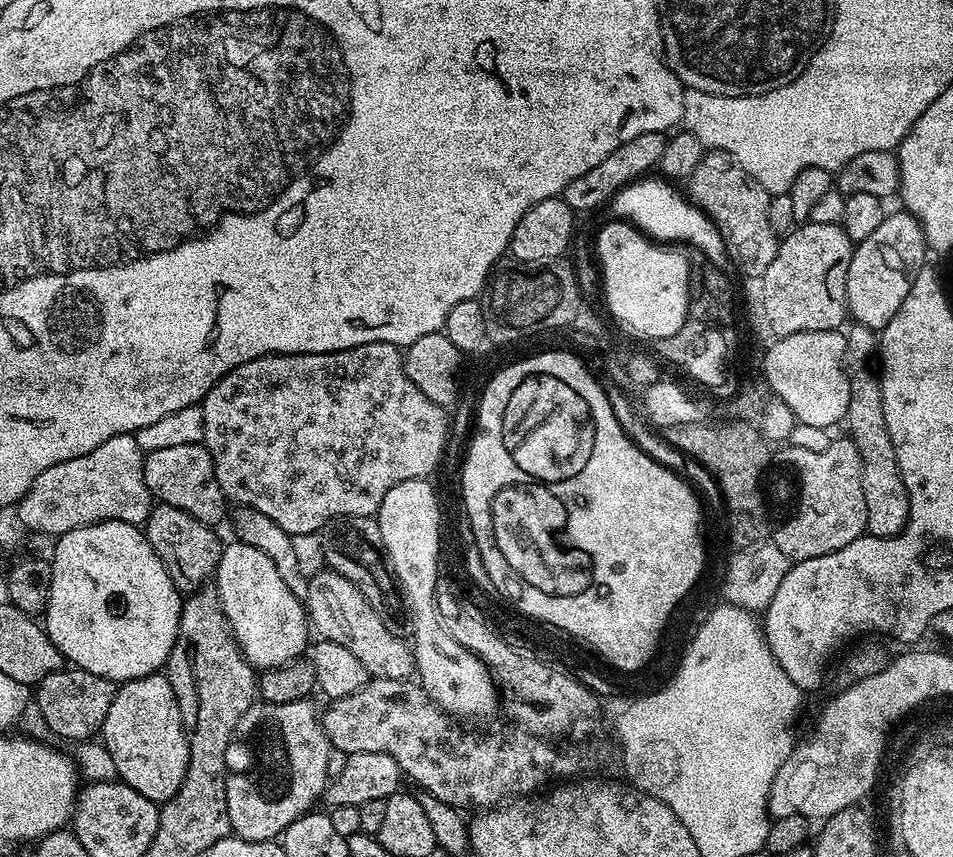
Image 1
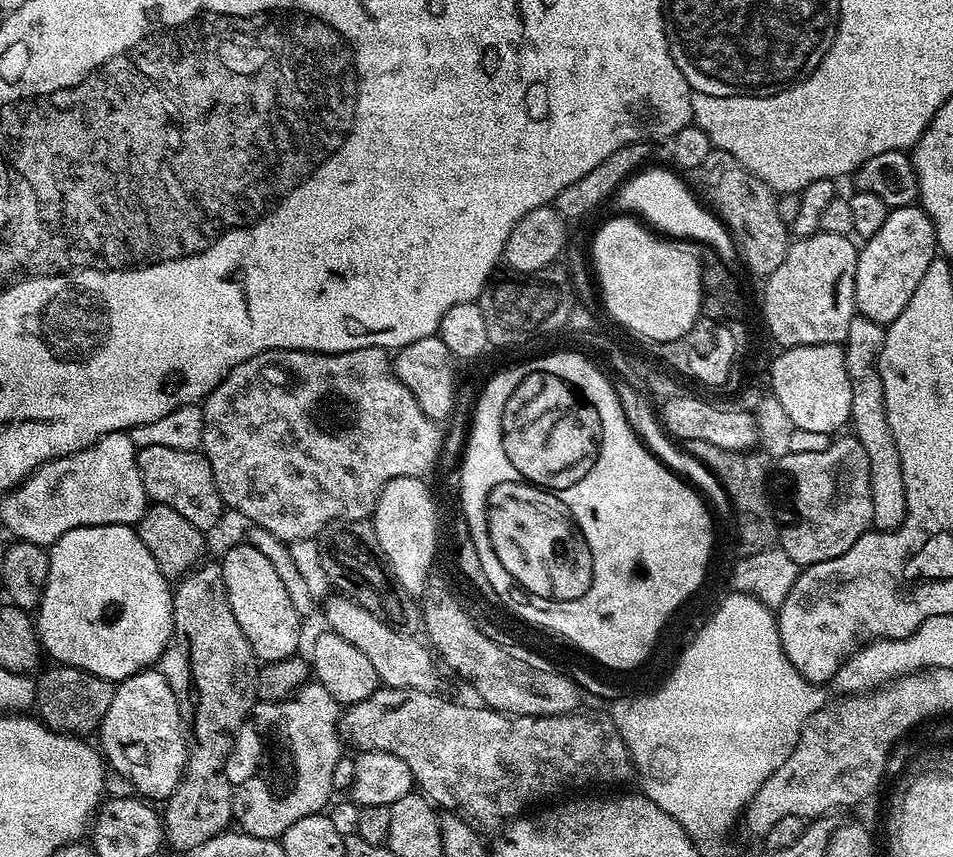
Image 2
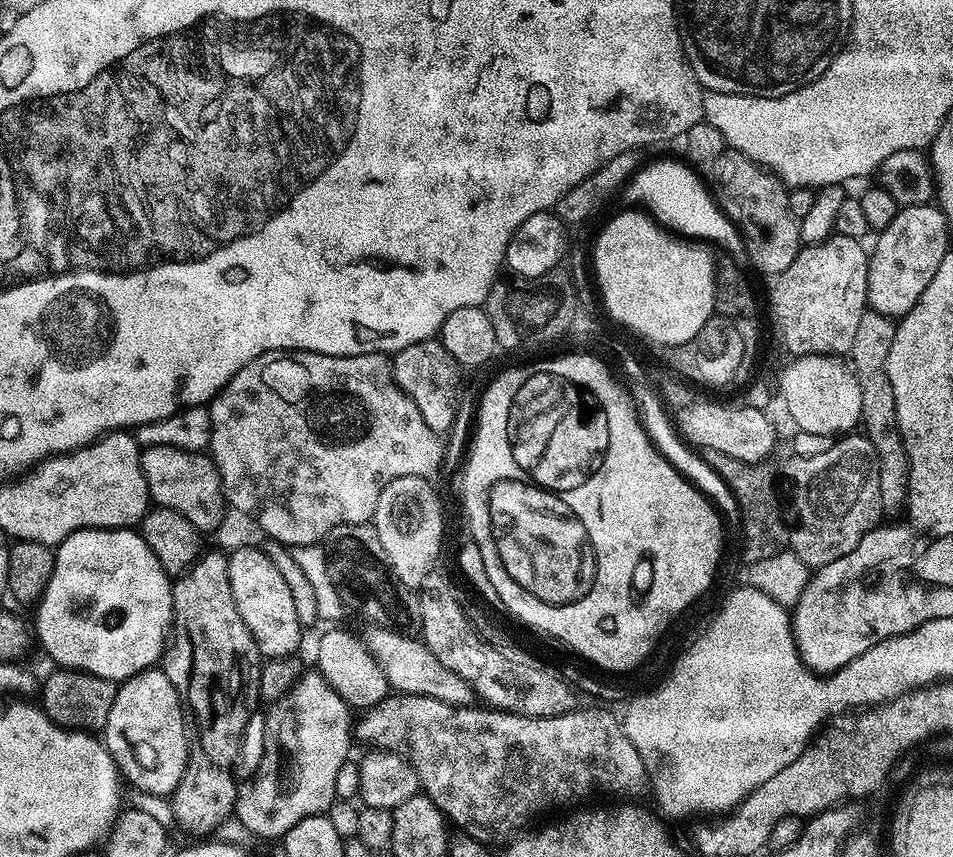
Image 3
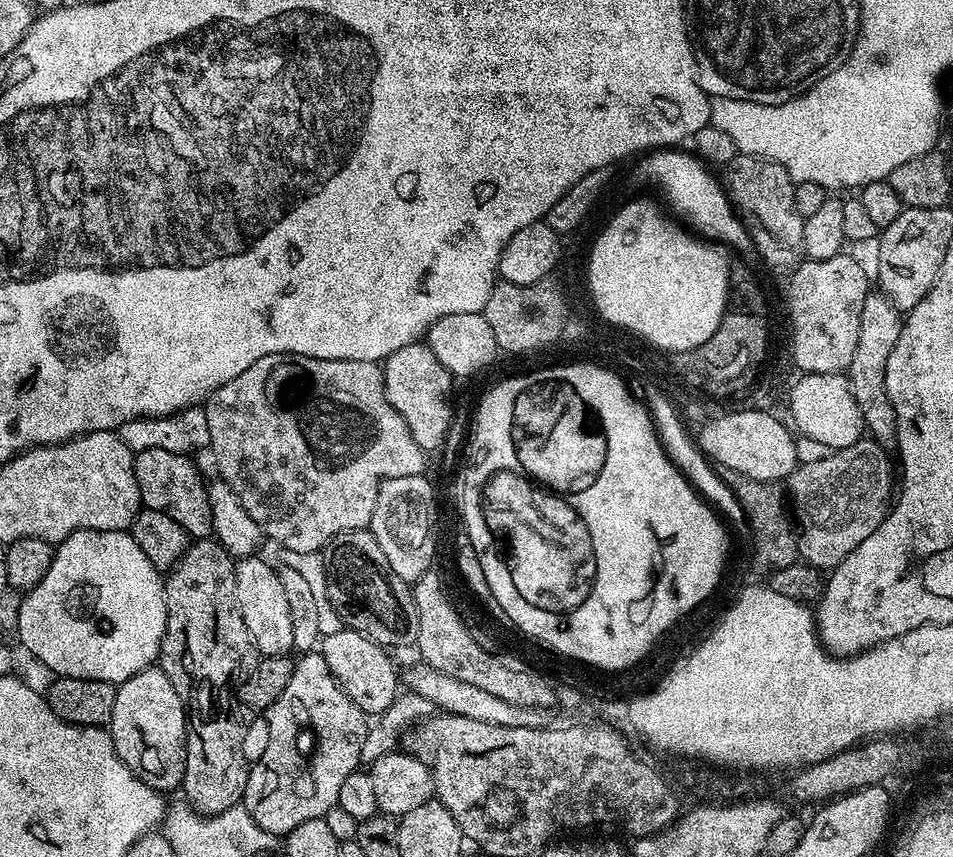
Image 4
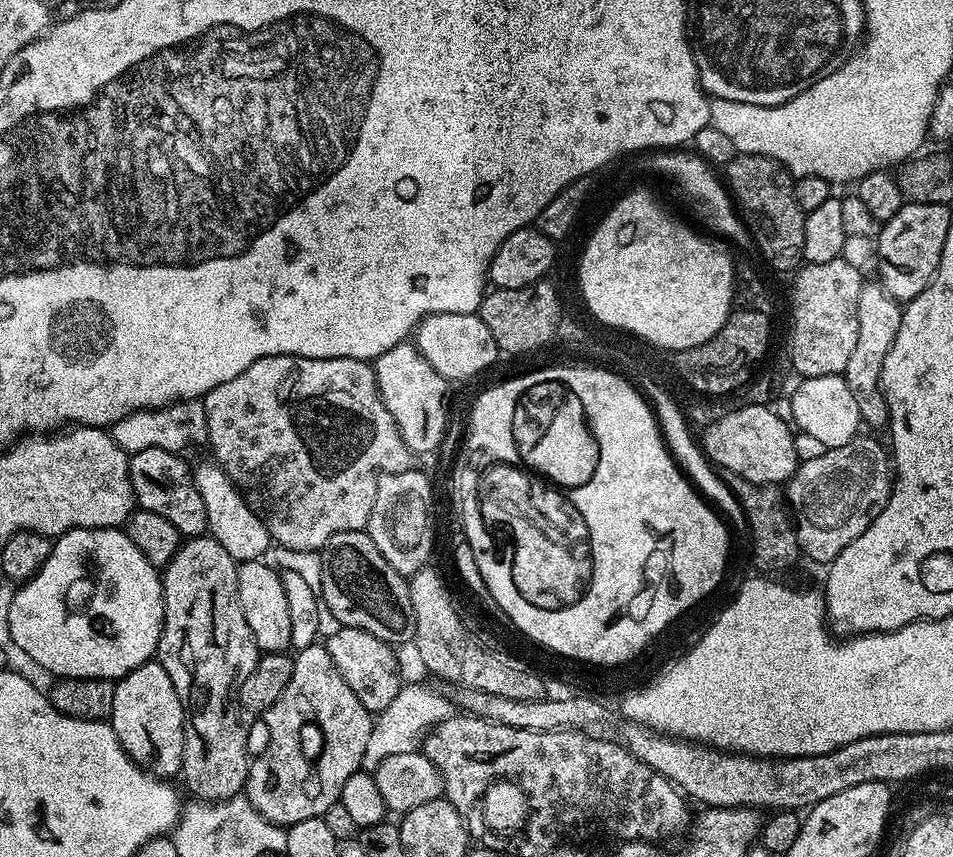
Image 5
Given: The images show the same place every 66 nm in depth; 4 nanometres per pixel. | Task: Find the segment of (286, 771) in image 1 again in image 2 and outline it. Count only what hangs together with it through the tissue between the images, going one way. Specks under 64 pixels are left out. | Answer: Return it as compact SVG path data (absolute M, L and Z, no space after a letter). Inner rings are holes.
M315 682L303 684L296 691L296 695L288 697L287 700L280 700L277 704L264 702L259 706L261 708L257 712L255 709L254 720L256 716L263 747L270 749L270 758L274 762L272 766L276 766L274 758L274 750L278 746L274 742L276 738L280 740L280 750L282 750L278 790L276 796L272 796L276 800L240 800L240 798L256 798L256 794L248 794L246 783L250 782L248 774L235 785L232 794L232 814L239 831L263 840L274 840L283 837L286 829L294 826L298 818L323 813L329 807L334 796L331 784L334 768L342 755L340 749L342 708L334 698L330 698L330 694L321 684ZM270 724L280 724L276 730L280 736L276 734L276 738L272 738Z

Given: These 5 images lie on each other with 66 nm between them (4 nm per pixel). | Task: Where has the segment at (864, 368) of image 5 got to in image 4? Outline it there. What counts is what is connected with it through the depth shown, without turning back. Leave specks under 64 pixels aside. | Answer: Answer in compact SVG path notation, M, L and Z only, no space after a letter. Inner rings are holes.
M869 294L862 302L862 319L858 326L858 347L850 362L846 377L849 390L863 416L863 427L881 448L896 448L896 411L886 390L886 362L890 362L890 350L898 342L902 314L882 294Z

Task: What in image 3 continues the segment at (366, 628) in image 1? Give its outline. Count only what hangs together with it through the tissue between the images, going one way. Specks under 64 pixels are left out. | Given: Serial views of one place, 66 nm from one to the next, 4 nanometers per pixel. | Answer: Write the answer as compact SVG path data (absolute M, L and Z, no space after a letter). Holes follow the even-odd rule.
M389 628L367 629L362 639L368 645L370 654L382 666L382 674L386 674L389 689L406 696L425 696L434 698L438 702L446 702L455 708L466 708L473 703L474 691L466 678L460 678L454 674L454 670L446 670L434 654L424 644L423 639L416 636L403 636L400 632L391 632Z

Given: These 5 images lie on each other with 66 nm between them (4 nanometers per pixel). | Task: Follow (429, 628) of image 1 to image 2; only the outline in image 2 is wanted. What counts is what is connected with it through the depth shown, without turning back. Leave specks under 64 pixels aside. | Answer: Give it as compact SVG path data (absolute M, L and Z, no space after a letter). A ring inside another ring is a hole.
M409 476L394 478L380 491L376 510L371 517L378 542L382 542L384 558L398 582L408 592L416 592L424 584L424 568L428 568L428 556L432 556L432 504L428 492Z

